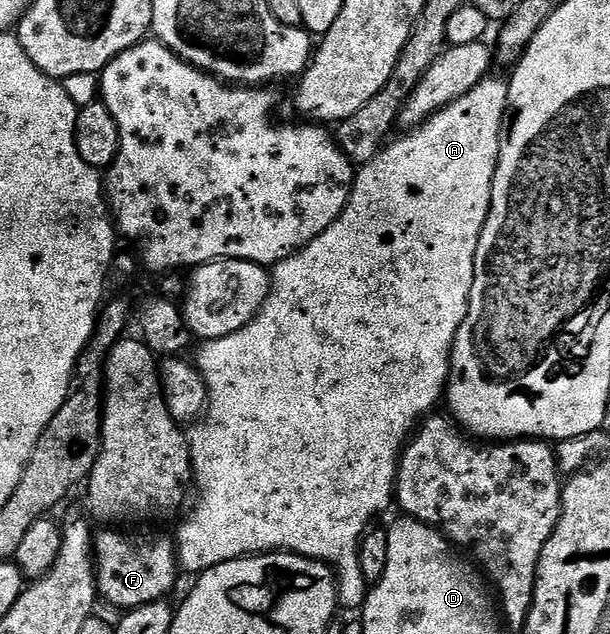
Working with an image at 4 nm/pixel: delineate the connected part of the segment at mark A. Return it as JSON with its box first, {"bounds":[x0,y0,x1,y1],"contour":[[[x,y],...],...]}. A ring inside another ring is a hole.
{"bounds":[175,76,509,612],"contour":[[[490,76],[482,80],[475,88],[471,88],[464,96],[454,100],[449,106],[443,107],[429,121],[424,122],[420,128],[414,129],[406,138],[401,138],[398,142],[390,141],[388,145],[382,149],[380,154],[376,154],[373,159],[364,163],[356,171],[353,179],[353,184],[349,192],[349,203],[345,206],[345,211],[338,216],[335,224],[331,224],[331,228],[327,228],[327,232],[323,232],[315,240],[311,240],[311,244],[307,244],[302,250],[297,251],[289,258],[284,258],[282,262],[276,263],[271,270],[271,285],[269,295],[263,304],[263,308],[257,313],[256,318],[247,323],[243,328],[239,328],[239,332],[231,332],[231,336],[223,336],[222,338],[210,338],[204,343],[205,346],[198,352],[195,357],[195,365],[200,370],[205,378],[205,387],[209,390],[209,404],[207,413],[192,427],[193,431],[188,431],[187,441],[191,447],[191,457],[193,460],[193,477],[195,479],[195,502],[197,498],[197,507],[193,510],[193,515],[186,520],[181,526],[181,531],[175,534],[177,543],[177,560],[182,571],[185,570],[192,576],[200,576],[206,570],[215,568],[224,562],[230,562],[236,558],[247,558],[255,554],[267,554],[270,552],[288,552],[291,554],[301,554],[304,558],[315,558],[318,562],[328,562],[330,566],[335,568],[335,577],[337,580],[337,588],[339,591],[339,602],[342,607],[345,606],[354,612],[360,611],[365,605],[365,596],[367,593],[367,583],[363,576],[363,568],[359,568],[359,556],[357,549],[361,546],[361,538],[365,531],[370,529],[373,517],[380,510],[385,510],[395,498],[395,485],[397,483],[397,464],[401,456],[402,450],[405,448],[405,443],[410,441],[411,435],[416,431],[419,423],[430,413],[429,410],[437,401],[442,401],[443,395],[447,390],[447,383],[451,377],[451,367],[449,361],[453,355],[453,345],[457,339],[459,328],[463,324],[463,320],[467,316],[467,308],[471,300],[471,284],[475,280],[475,252],[479,248],[479,236],[483,232],[483,224],[489,215],[489,205],[491,204],[491,192],[493,191],[493,177],[495,176],[495,168],[499,160],[499,148],[501,147],[501,131],[507,122],[507,107],[509,105],[509,83],[503,77],[496,78]]]}

